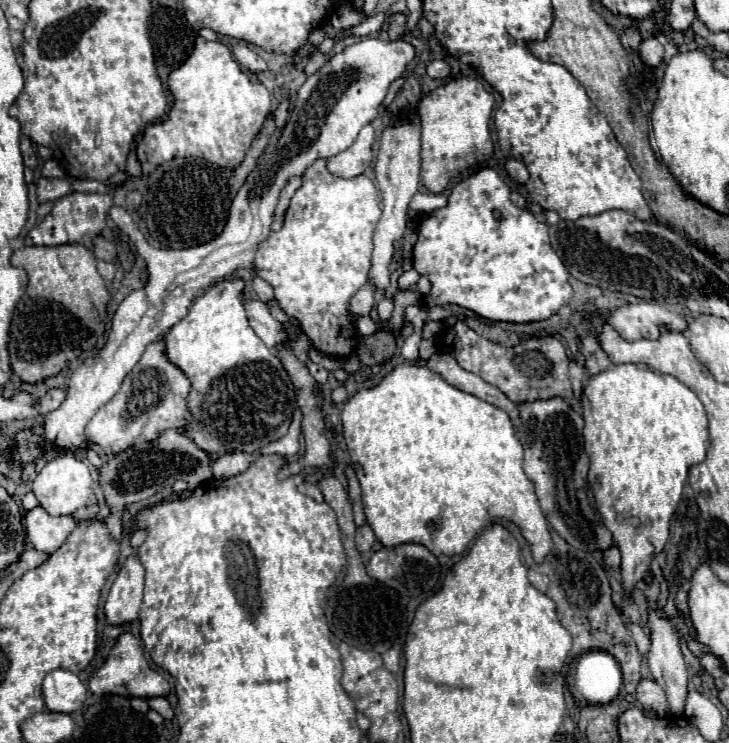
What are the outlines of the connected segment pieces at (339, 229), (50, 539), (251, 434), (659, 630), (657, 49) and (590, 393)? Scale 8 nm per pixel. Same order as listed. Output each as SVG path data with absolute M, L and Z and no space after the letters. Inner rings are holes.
M320 158L320 160L316 160L314 164L310 164L310 166L304 170L304 174L302 174L302 186L296 190L296 194L292 196L292 204L290 204L288 210L286 210L284 226L282 226L278 232L272 232L264 242L258 244L256 258L254 258L254 274L272 286L274 297L282 310L284 310L288 316L294 316L294 318L300 320L300 328L304 330L304 334L310 338L310 342L314 344L314 348L318 348L318 350L324 352L324 354L350 356L350 352L356 348L354 326L352 326L354 318L352 318L352 314L348 312L348 304L350 304L352 294L368 282L370 256L372 256L372 234L374 234L374 228L376 228L378 220L380 220L380 192L378 192L378 188L374 186L374 182L372 182L366 174L360 174L360 176L354 176L354 178L338 178L338 176L334 176L332 172L328 172L326 162Z
M34 508L26 514L28 540L36 550L52 554L64 540L76 530L78 520L74 516L50 516L44 508Z
M222 280L198 296L184 320L174 324L166 334L166 354L170 362L174 362L186 376L192 380L192 390L188 396L188 410L194 418L190 418L188 426L184 428L186 434L206 452L210 452L212 460L222 456L224 452L242 450L254 452L268 446L270 442L280 440L292 422L294 412L294 386L284 370L282 362L266 348L264 342L256 336L250 328L246 310L244 310L244 290L246 280Z
M650 610L650 620L648 626L652 628L652 648L648 652L648 666L652 672L652 678L664 688L666 698L668 698L668 714L680 716L684 712L686 696L688 696L688 670L680 652L680 636L674 632L674 626L670 618L660 618L656 610Z
M646 38L642 40L640 46L640 58L644 60L644 64L648 64L650 68L658 68L662 64L664 58L664 48L656 38Z
M616 364L616 368L612 370L604 370L596 376L590 378L588 386L584 388L584 394L582 394L582 416L584 416L584 450L588 452L588 458L590 458L590 472L588 472L588 484L594 492L594 498L596 498L596 506L598 506L598 512L604 520L604 526L612 532L614 536L614 544L620 548L622 552L622 584L626 588L628 594L632 594L634 586L644 578L654 554L656 554L656 548L652 542L667 542L669 537L670 518L680 502L680 496L682 496L682 488L686 484L686 478L688 478L688 468L692 464L698 464L706 458L706 450L708 450L708 418L706 418L706 412L704 412L704 406L702 402L698 400L698 396L686 386L682 384L680 380L676 380L674 376L670 374L660 374L660 372L652 372L644 366L638 366L638 364Z

